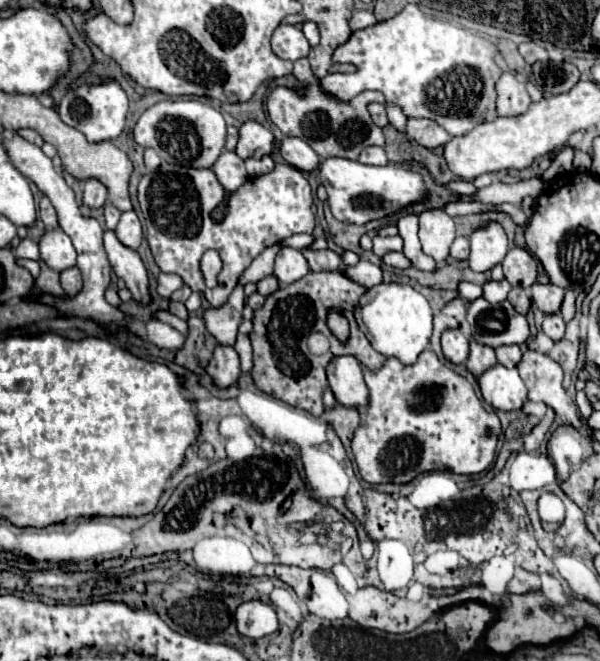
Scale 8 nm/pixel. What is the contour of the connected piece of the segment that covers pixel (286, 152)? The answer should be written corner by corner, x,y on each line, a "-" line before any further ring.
285,137
283,139
281,155
291,167
295,167
303,173
313,173
321,167
321,157
305,141
301,141
297,137

